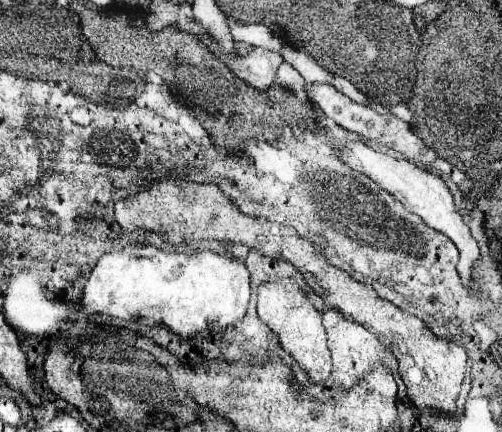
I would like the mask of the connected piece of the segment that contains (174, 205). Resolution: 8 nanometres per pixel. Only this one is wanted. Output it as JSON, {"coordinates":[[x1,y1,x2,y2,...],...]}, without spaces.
{"coordinates":[[184,179,154,181,148,187,142,187,138,193,120,199,114,205,114,213,124,233,134,233,136,229,150,229,160,233,166,243,194,243,202,239,234,241,256,247,268,257,288,259,296,269,302,271,306,283,318,295,322,295,326,305,338,307,344,315,348,315,368,331,374,331,382,339,382,343,390,347,390,351,394,351,400,363,400,375,408,387,408,397,418,409,440,409,446,413,454,413,454,401,460,393,460,383,468,357,464,347,440,339,420,317,378,297,372,285,360,283,352,279,344,269,332,265,326,257,326,247,312,245,310,239,302,239,294,227,250,217,242,213,232,203,232,199,218,189,218,185,196,185]]}

